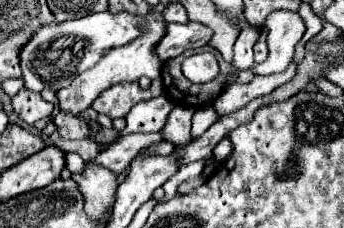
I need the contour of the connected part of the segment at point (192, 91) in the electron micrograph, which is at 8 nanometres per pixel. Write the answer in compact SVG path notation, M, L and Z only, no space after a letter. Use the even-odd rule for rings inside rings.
M180 56L166 62L166 74L162 64L162 80L166 96L172 102L176 100L178 106L190 106L190 108L208 106L216 96L220 96L222 84L226 82L226 76L230 76L230 72L234 72L234 68L220 58L220 74L212 82L192 84L192 82L180 82Z

